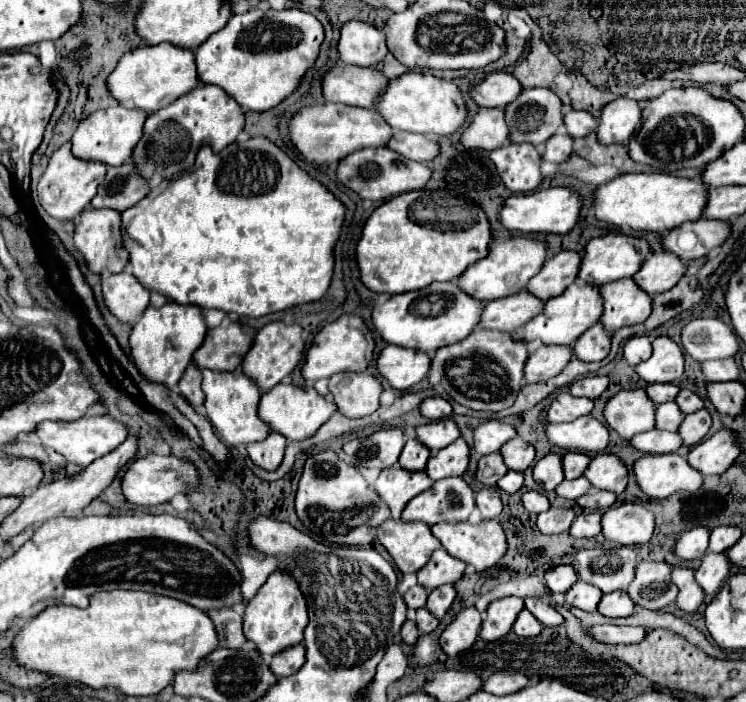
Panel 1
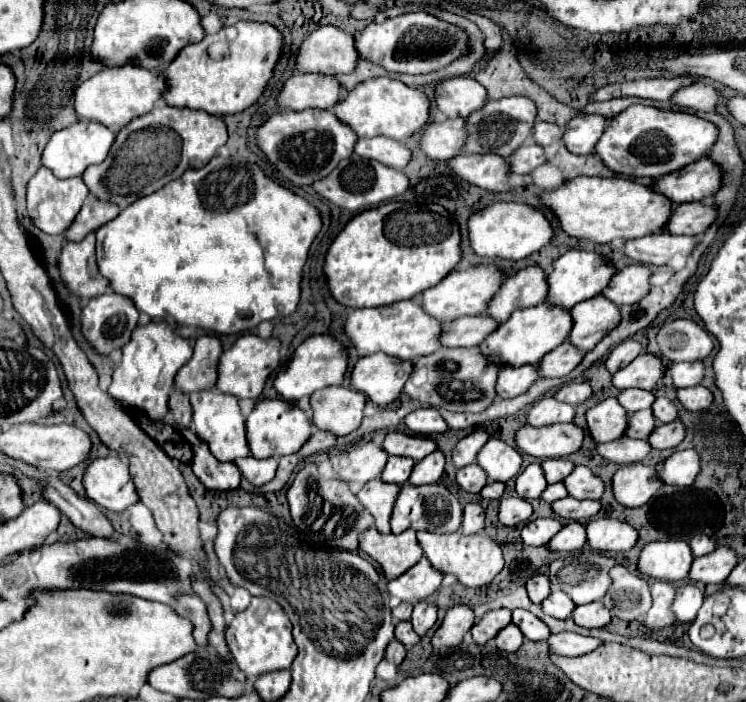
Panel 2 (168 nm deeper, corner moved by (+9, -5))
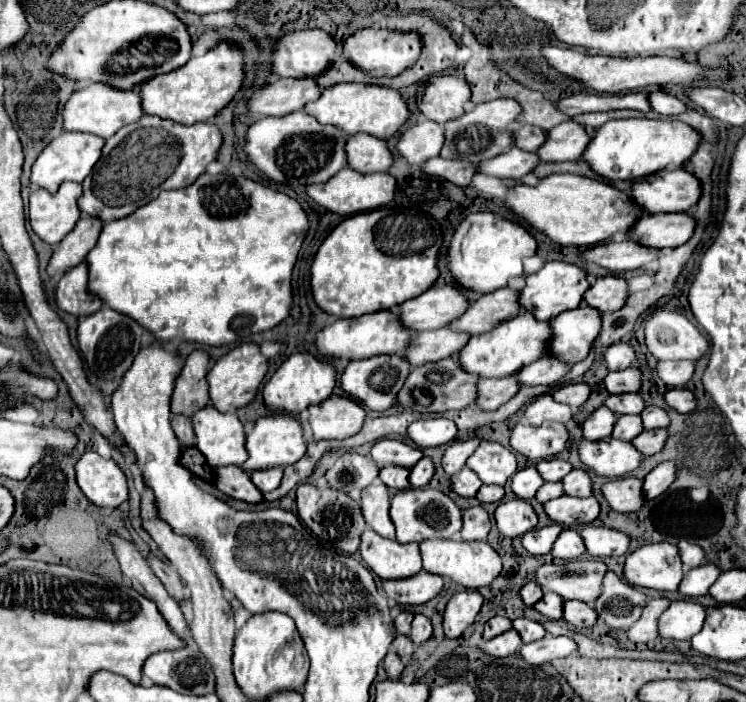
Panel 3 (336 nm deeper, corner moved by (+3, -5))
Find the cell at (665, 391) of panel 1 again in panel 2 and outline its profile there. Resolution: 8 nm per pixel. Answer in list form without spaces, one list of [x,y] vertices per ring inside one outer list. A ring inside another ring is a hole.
[[[630,388],[630,390],[622,390],[618,396],[618,402],[628,410],[628,412],[638,412],[644,408],[652,408],[656,396],[648,390],[638,390],[638,388]]]

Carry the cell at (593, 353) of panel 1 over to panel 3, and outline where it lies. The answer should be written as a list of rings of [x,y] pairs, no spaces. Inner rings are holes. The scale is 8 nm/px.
[[[550,354],[542,356],[540,360],[532,362],[530,366],[524,366],[516,378],[520,386],[538,386],[538,384],[556,384],[566,370],[570,370],[568,366],[562,366],[562,362],[554,362],[554,358],[550,358]]]

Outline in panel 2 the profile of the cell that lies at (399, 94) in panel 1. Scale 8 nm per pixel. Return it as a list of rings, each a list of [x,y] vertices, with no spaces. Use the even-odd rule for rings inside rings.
[[[370,78],[358,84],[342,102],[336,104],[334,114],[346,122],[360,138],[386,136],[404,140],[430,122],[430,100],[420,88],[406,86],[394,78]]]

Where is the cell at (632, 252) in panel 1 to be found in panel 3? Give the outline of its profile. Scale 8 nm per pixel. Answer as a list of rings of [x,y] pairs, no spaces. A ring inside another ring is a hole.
[[[548,262],[536,274],[526,276],[526,284],[520,290],[518,302],[520,302],[522,310],[530,312],[536,320],[544,322],[544,320],[556,318],[564,310],[574,310],[582,300],[586,286],[588,286],[588,276],[582,268],[578,268],[574,264],[564,264],[564,262]]]

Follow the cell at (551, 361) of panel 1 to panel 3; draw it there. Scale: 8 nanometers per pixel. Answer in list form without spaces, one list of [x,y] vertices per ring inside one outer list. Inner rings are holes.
[[[514,376],[510,378],[490,378],[490,380],[480,380],[476,384],[478,392],[476,392],[476,406],[480,410],[496,410],[498,406],[502,406],[504,402],[508,402],[516,390],[520,388],[518,382],[514,382]]]

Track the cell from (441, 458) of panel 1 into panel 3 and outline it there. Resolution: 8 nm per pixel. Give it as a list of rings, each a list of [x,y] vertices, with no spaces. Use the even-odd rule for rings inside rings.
[[[422,458],[416,466],[410,468],[410,486],[412,488],[422,488],[430,482],[430,478],[434,476],[434,466],[432,466],[432,460],[430,458]]]

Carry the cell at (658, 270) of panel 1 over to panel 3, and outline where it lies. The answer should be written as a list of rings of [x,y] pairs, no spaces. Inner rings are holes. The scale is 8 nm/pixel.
[[[604,276],[604,278],[596,278],[594,284],[590,284],[590,288],[584,292],[582,302],[606,314],[606,312],[620,310],[622,302],[626,300],[626,294],[628,294],[626,280],[618,276]]]

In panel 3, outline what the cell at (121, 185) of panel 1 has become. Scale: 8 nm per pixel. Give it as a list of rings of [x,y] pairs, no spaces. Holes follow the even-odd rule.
[[[82,218],[74,226],[74,230],[58,244],[56,252],[50,258],[48,274],[62,276],[72,266],[82,264],[88,252],[96,246],[100,230],[102,230],[102,222],[98,222],[98,218]]]

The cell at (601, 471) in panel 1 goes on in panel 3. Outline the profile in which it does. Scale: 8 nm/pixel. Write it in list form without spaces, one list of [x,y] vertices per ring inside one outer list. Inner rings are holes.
[[[572,470],[564,476],[564,494],[568,496],[590,496],[592,494],[592,482],[584,470]]]

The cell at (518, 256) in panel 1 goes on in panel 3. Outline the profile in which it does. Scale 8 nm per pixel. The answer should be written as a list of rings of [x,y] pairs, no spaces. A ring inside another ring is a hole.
[[[440,284],[428,288],[424,294],[400,304],[396,316],[406,330],[438,330],[458,318],[468,306],[466,294],[454,284]]]

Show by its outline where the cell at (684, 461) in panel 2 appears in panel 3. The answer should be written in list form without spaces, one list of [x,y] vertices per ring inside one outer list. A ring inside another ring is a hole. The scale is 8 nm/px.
[[[662,462],[658,464],[646,478],[642,486],[642,494],[646,494],[646,500],[654,500],[664,490],[668,490],[670,482],[674,482],[674,462]]]

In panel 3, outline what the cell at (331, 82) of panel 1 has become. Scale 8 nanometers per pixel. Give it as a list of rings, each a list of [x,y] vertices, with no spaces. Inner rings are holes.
[[[278,78],[258,88],[246,102],[246,108],[252,116],[286,116],[302,110],[302,106],[318,98],[318,94],[320,88],[312,78]]]

